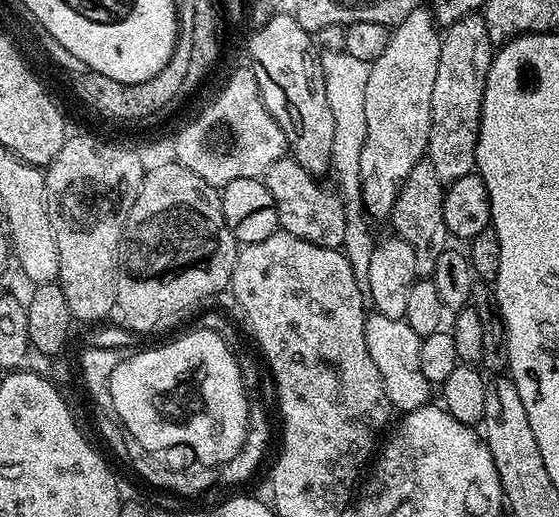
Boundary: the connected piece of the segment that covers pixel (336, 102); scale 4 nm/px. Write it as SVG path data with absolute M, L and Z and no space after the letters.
M346 49L340 52L321 51L324 89L328 91L328 105L332 108L334 135L332 136L332 156L330 164L332 174L338 177L337 189L346 205L346 228L344 244L340 248L350 262L356 276L356 284L362 295L369 295L369 264L371 263L376 238L366 231L368 215L362 206L362 185L360 184L360 152L364 148L364 135L368 132L368 123L364 120L364 87L368 85L370 63L348 56Z

